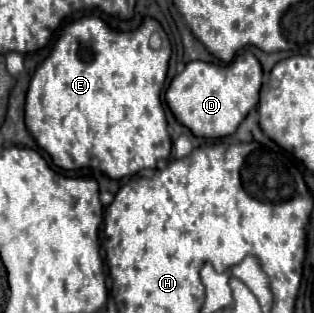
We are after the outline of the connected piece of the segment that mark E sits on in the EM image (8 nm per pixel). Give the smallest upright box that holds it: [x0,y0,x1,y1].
[25,16,171,180]

